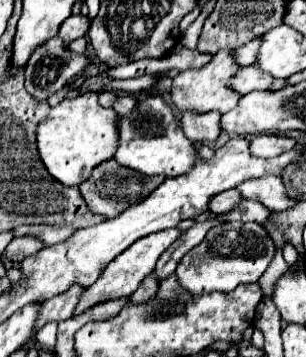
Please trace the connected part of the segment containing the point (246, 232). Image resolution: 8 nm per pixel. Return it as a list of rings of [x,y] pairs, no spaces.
[[[229,222],[229,224],[215,224],[205,240],[191,248],[177,266],[177,280],[179,284],[189,290],[193,296],[211,294],[211,292],[231,292],[237,284],[243,282],[257,282],[269,262],[273,260],[275,246],[265,230],[265,226],[257,222]]]

